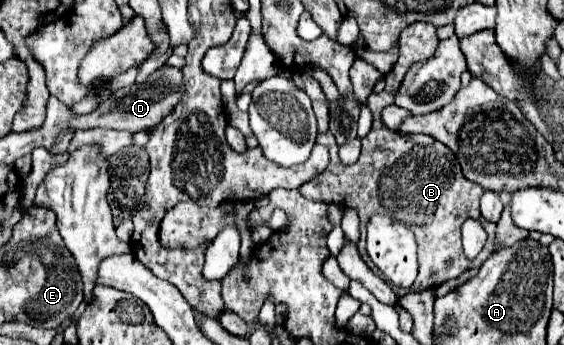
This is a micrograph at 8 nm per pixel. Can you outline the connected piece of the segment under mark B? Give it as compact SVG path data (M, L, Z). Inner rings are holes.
M414 23L406 27L400 35L400 57L392 71L386 75L386 87L380 93L374 93L368 97L368 107L374 115L374 123L370 133L362 139L362 153L360 159L354 165L344 165L338 159L336 151L336 139L328 131L328 99L320 89L320 83L312 79L306 71L294 73L294 83L298 89L302 89L314 107L316 119L318 119L318 139L316 143L326 145L330 151L330 165L322 175L316 175L310 179L310 183L304 183L300 187L300 193L306 199L318 199L324 203L336 203L344 209L356 209L360 217L360 239L358 249L361 257L374 272L381 276L380 270L372 263L366 252L366 225L368 219L376 213L390 215L392 219L406 221L406 227L412 227L412 233L418 239L418 263L420 273L416 277L416 285L412 285L412 291L424 291L442 285L448 279L456 279L460 273L472 268L479 269L488 259L488 255L494 249L496 235L496 223L487 222L481 218L483 226L488 233L488 239L480 255L476 259L466 259L460 243L460 227L466 219L478 219L480 217L480 197L484 189L472 181L468 181L462 175L462 169L454 157L454 153L438 143L436 139L430 139L428 135L400 135L392 129L386 129L386 125L380 121L380 111L384 107L392 105L394 93L398 89L400 79L408 71L408 67L414 61L428 59L434 55L438 47L436 29L428 23ZM328 131L328 133L326 133Z

